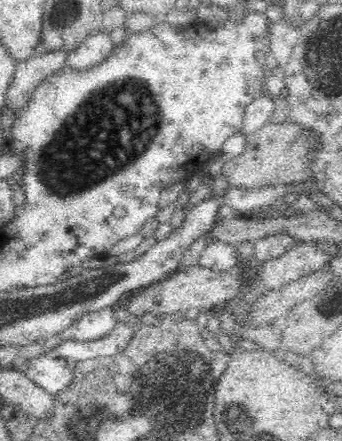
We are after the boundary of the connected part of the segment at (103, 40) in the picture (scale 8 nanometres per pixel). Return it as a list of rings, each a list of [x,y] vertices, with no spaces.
[[[93,33],[79,47],[71,50],[65,68],[70,68],[72,72],[81,72],[99,66],[111,54],[113,47],[109,33]]]

